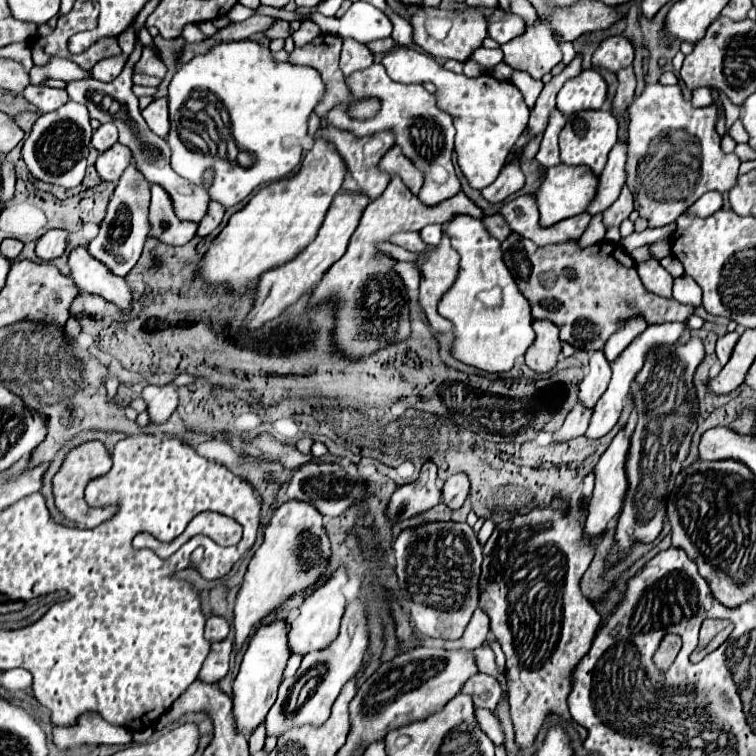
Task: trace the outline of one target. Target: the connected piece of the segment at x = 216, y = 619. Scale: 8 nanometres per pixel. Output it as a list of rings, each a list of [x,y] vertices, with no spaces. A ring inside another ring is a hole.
[[[213,614],[211,618],[207,618],[207,624],[205,624],[205,638],[209,642],[221,642],[225,640],[229,634],[229,624],[225,618]]]

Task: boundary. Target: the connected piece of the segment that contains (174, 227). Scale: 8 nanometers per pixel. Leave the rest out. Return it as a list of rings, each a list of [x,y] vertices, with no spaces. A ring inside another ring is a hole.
[[[155,184],[151,188],[151,206],[149,206],[149,236],[161,240],[167,246],[185,246],[197,232],[197,224],[181,222],[175,212],[169,194]]]

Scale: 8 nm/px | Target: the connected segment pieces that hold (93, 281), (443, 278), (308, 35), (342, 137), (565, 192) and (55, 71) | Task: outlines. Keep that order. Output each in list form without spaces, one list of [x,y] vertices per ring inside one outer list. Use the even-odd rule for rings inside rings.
[[[79,246],[69,254],[69,268],[71,278],[75,280],[81,292],[105,298],[107,302],[115,304],[123,314],[131,312],[133,296],[125,278],[119,278],[113,272],[109,272],[109,268],[95,260],[85,248]]]
[[[443,234],[441,244],[437,244],[421,264],[421,286],[419,286],[419,304],[427,314],[431,328],[437,332],[453,330],[453,324],[439,316],[437,302],[453,286],[459,270],[459,256],[449,246],[449,236]]]
[[[303,20],[303,22],[301,22],[301,28],[299,28],[297,32],[293,32],[291,38],[293,38],[295,46],[303,46],[303,44],[307,44],[309,40],[313,40],[317,34],[321,34],[319,26],[313,24],[311,20]]]
[[[321,124],[319,130],[317,130],[317,134],[315,134],[315,138],[317,138],[317,136],[325,136],[327,140],[329,140],[329,138],[333,140],[333,144],[335,144],[337,150],[339,150],[339,154],[341,154],[343,160],[347,162],[347,168],[349,168],[351,176],[357,180],[359,192],[363,192],[363,194],[367,194],[371,200],[375,200],[375,198],[387,188],[391,176],[389,176],[387,172],[381,172],[381,170],[377,168],[377,164],[379,164],[381,156],[383,156],[389,148],[395,146],[395,136],[393,136],[393,132],[377,132],[377,134],[373,134],[373,136],[353,136],[353,132],[345,132],[345,130],[341,130],[341,128],[333,128],[331,124]]]
[[[559,164],[559,166],[547,168],[545,178],[543,178],[543,182],[541,182],[541,186],[535,194],[541,228],[543,226],[549,228],[549,226],[557,224],[559,220],[565,220],[565,218],[571,218],[571,216],[577,216],[577,214],[585,212],[585,208],[593,200],[595,192],[597,192],[597,176],[593,176],[591,170],[585,168],[585,166]]]
[[[53,57],[45,66],[33,66],[29,76],[31,76],[33,84],[41,84],[43,80],[51,78],[60,79],[65,82],[69,82],[69,80],[81,80],[81,78],[89,78],[91,72],[81,70],[71,60]]]

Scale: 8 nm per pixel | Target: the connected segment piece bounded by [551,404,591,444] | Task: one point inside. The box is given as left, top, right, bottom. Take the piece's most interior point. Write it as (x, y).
(577, 420)

